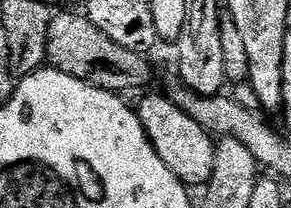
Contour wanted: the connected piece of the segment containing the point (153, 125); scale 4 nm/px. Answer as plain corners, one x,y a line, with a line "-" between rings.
152,93
144,97
138,104
140,122
146,131
146,135
152,141
152,146
158,151
158,159
174,171
176,178
189,187
207,186
212,178
212,159
214,156
214,137
207,129
203,129
186,111
176,106
171,96
160,93

